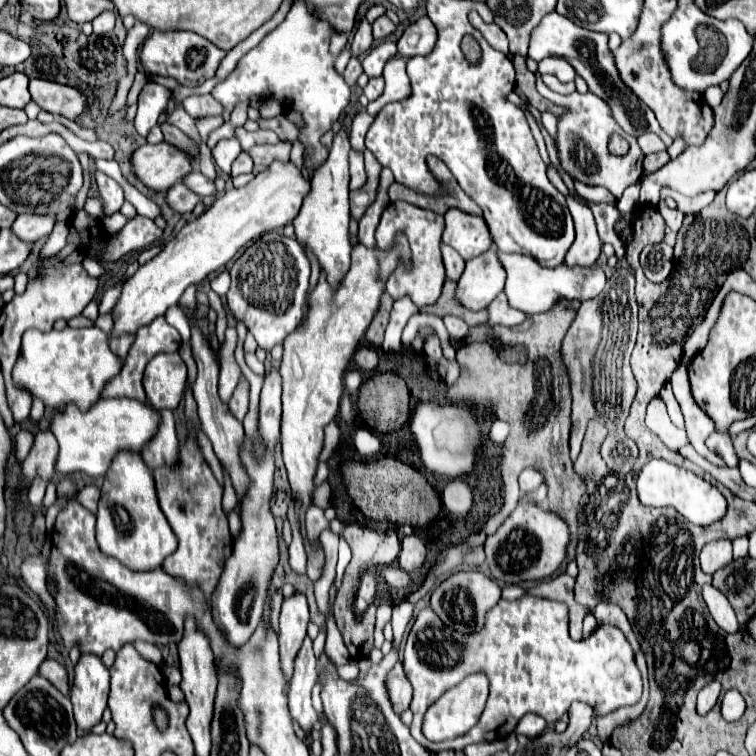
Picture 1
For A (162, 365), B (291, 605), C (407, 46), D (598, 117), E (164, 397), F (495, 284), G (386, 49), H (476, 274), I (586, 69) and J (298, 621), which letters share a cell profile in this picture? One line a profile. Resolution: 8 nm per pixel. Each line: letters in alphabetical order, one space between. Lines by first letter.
A E
B J
C
D
F H
G
I

